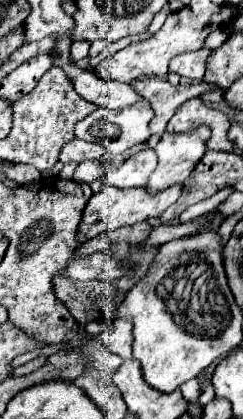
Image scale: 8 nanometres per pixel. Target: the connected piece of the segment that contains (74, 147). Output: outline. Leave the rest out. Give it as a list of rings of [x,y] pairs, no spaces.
[[[74,139],[74,141],[70,141],[70,143],[64,145],[58,163],[51,169],[43,171],[41,174],[43,176],[59,174],[64,163],[68,163],[68,161],[76,161],[76,163],[94,161],[94,159],[102,159],[106,153],[108,153],[106,147],[102,147],[98,143],[88,143],[88,141],[82,141],[82,139]]]

